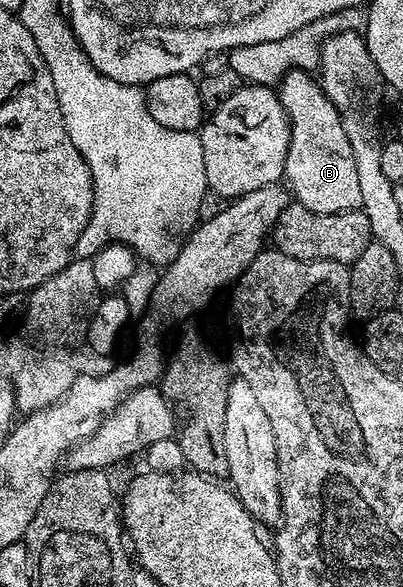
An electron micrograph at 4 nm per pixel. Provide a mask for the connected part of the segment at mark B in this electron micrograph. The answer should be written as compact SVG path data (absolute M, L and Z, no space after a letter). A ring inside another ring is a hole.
M294 69L280 82L278 92L282 107L292 123L292 138L284 164L284 177L291 196L315 213L344 213L348 209L360 209L362 194L358 188L358 167L354 167L354 151L350 147L350 139L346 139L346 131L340 125L338 111L324 94L319 80L311 72Z

